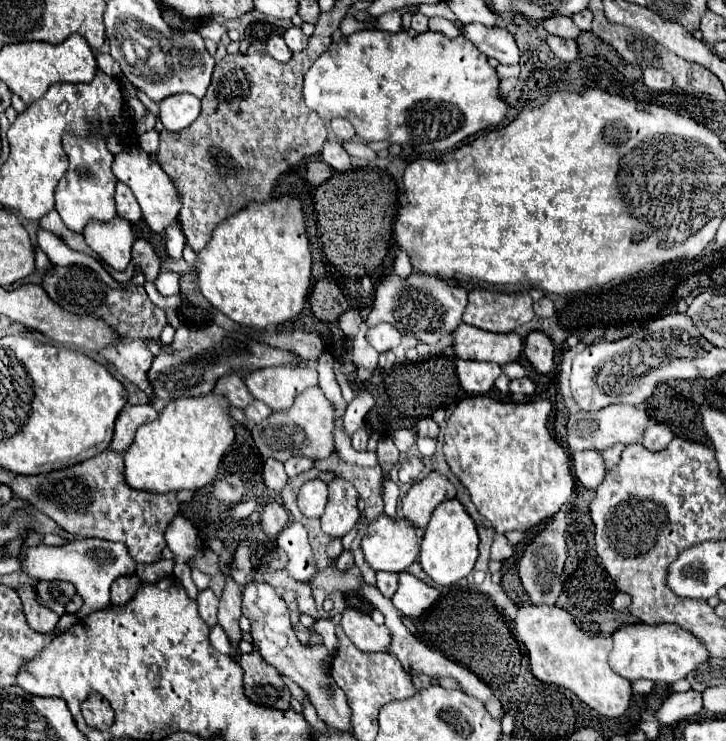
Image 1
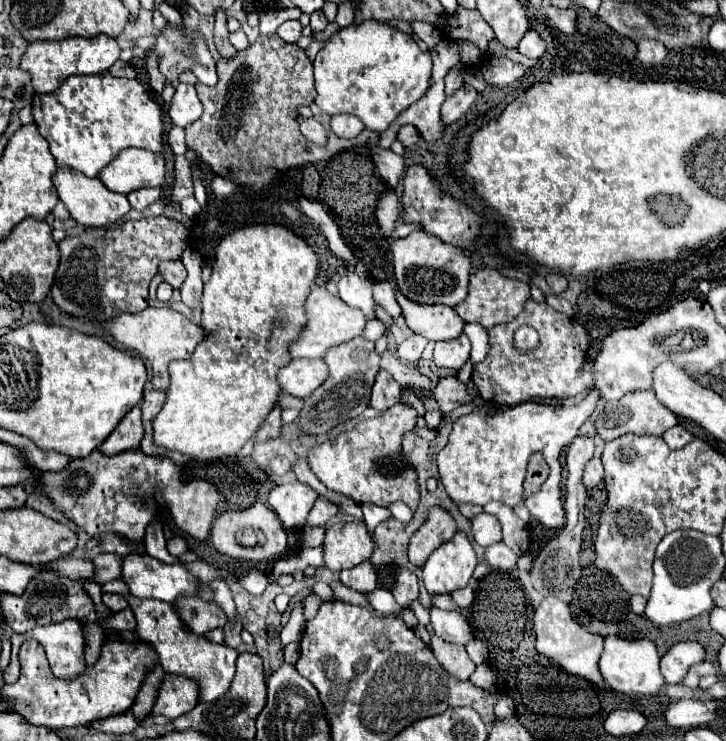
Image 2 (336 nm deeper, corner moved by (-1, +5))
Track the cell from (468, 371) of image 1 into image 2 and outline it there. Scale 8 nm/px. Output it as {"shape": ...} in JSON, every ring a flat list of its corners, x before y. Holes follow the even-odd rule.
{"shape":[[462,334,456,340,438,342,434,348,434,362,440,368,460,370,468,358,470,358,470,342,466,334]]}

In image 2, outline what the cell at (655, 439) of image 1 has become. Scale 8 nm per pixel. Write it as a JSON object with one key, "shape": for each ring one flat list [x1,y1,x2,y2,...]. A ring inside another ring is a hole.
{"shape":[[676,424,676,426,672,426,670,430,666,430,664,432,664,442,668,444,668,448,682,448,682,446,686,446,690,440,694,440,694,436,686,430,686,428,682,428,680,424]]}

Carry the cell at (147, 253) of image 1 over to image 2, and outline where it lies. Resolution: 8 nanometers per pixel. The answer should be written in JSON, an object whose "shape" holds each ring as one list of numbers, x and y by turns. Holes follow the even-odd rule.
{"shape":[[166,260,166,262,160,262,158,266,164,282,168,282,172,288,180,288,184,278,186,278,186,268,182,264,182,260]]}

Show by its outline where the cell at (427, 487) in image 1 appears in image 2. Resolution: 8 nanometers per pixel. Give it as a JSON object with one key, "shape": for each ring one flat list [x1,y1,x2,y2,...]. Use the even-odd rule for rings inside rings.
{"shape":[[434,506,428,510,424,524,412,534,408,544,408,560,416,566,424,564,432,554,434,546,450,540,456,532,456,520,442,508]]}

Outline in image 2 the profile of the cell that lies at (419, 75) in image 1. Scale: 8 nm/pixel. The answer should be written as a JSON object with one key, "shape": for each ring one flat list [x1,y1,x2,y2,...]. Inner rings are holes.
{"shape":[[362,22,360,26,346,26,346,28,342,28,338,34,334,34,334,36,324,44,324,48,316,54,316,58,314,58,314,88,316,88,316,92,318,92,316,104,322,108,322,112,326,112,328,116,342,114,342,112,352,114,352,116,358,116,358,118,364,122,366,128,370,128,370,130,374,130,374,132,378,132,378,134,384,132,406,108,410,108,414,102,418,102,418,100,426,94,426,90,430,88,430,82,432,82,432,58,430,58,430,54,428,54,428,52,422,52,422,50,418,48,418,44,412,40,410,34,400,32,398,28,392,28,392,26,386,24,386,22]]}

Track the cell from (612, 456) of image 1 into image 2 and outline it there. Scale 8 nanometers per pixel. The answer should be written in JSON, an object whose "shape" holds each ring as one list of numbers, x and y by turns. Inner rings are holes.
{"shape":[[592,458,592,460,586,464,586,470,584,470,582,482,584,482,588,488,592,488,592,486,596,486,602,478,604,478,602,460,600,460,600,458]]}

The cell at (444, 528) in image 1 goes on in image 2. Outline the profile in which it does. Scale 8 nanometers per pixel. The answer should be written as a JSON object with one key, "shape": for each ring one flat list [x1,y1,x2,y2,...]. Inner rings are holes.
{"shape":[[456,532,450,542,438,546,424,564,424,586,430,594,464,588,476,568,474,548,464,532]]}

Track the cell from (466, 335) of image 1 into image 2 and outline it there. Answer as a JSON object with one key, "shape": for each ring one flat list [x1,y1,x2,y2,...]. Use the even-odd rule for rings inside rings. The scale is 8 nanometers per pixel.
{"shape":[[396,292,396,300,402,306,406,324,416,334,422,334,424,338,428,338,432,342,454,340,464,332,462,318,450,306,442,306,442,304,420,306,420,304,404,298,400,292]]}

